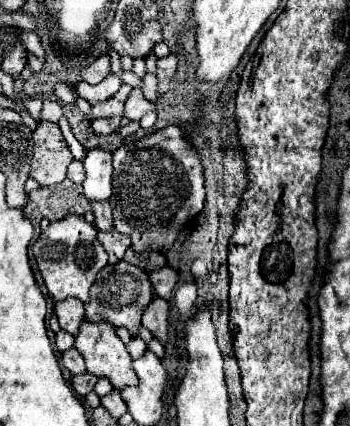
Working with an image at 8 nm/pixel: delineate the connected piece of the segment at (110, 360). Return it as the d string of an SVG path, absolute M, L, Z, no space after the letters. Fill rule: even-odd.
M86 319L78 329L74 347L82 353L82 357L86 361L86 371L96 375L96 377L108 377L116 391L120 391L126 385L136 385L138 383L138 377L132 369L132 357L126 351L126 345L122 343L122 339L116 335L116 329L112 325L108 325L108 321L94 323L94 321Z

